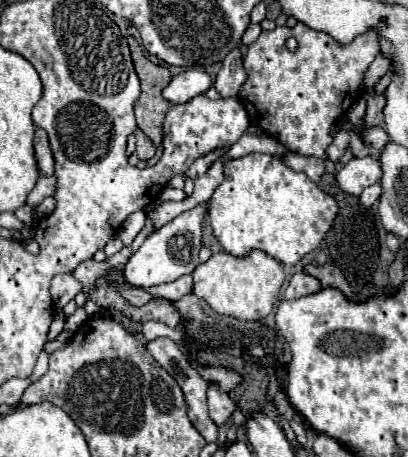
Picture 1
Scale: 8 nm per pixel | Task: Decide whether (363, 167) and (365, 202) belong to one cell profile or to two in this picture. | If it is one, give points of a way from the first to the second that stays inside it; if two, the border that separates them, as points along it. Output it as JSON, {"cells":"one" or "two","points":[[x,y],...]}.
{"cells":"two","points":[[359,197],[360,194],[366,188],[368,188],[368,186],[373,186],[374,184],[379,183]]}

